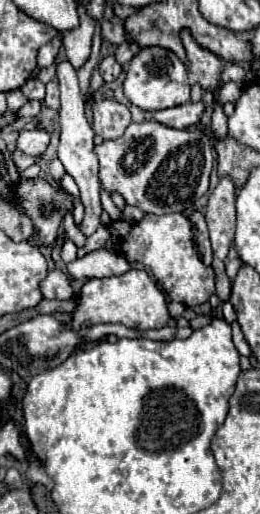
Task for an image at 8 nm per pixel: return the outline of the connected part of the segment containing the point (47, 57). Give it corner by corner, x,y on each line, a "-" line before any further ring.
57,36
57,38
53,38
47,46
43,46
41,50
39,50
39,64
53,64
55,62
55,56
57,56
57,52
59,52
59,46
61,46
61,38

